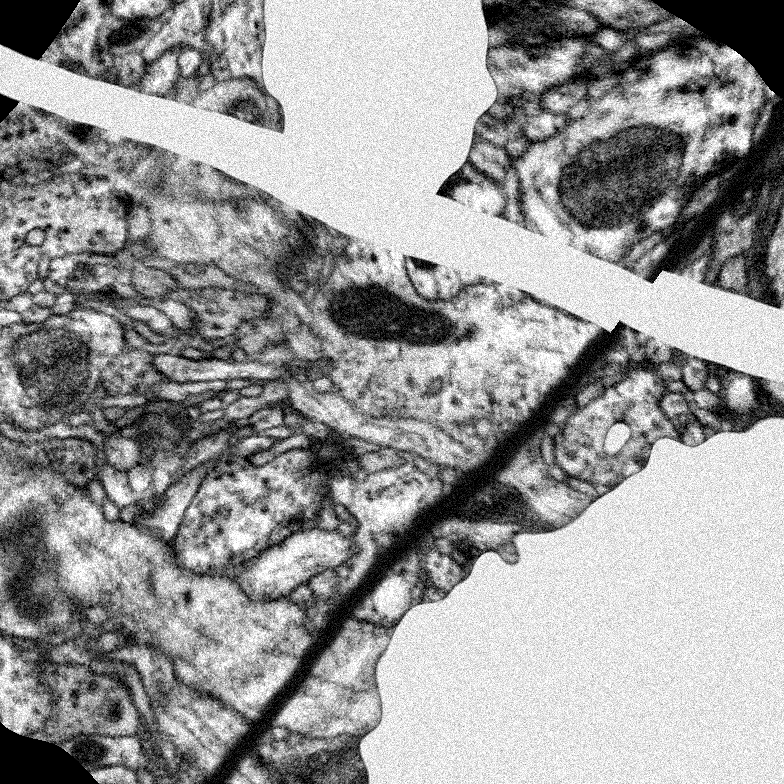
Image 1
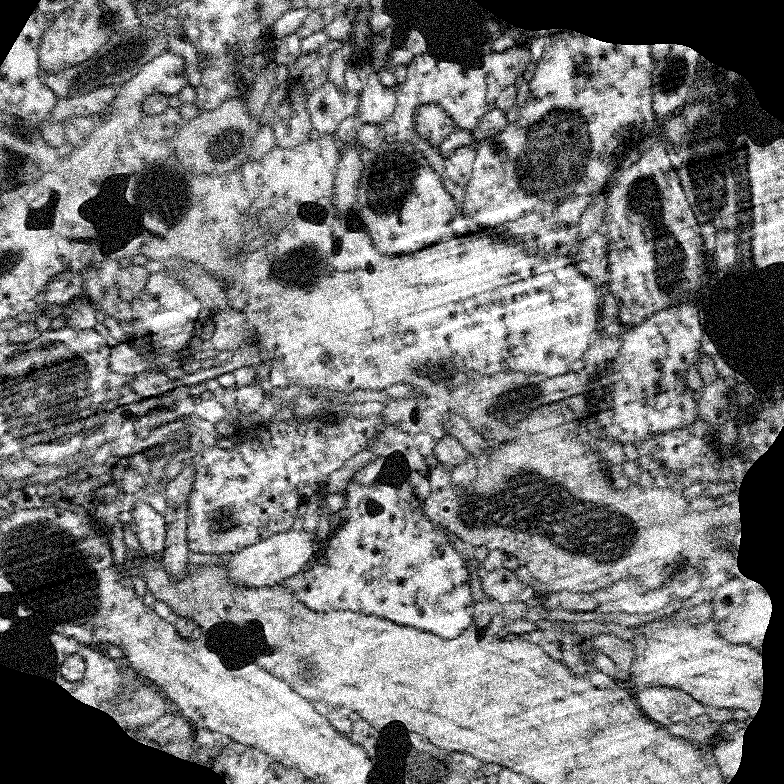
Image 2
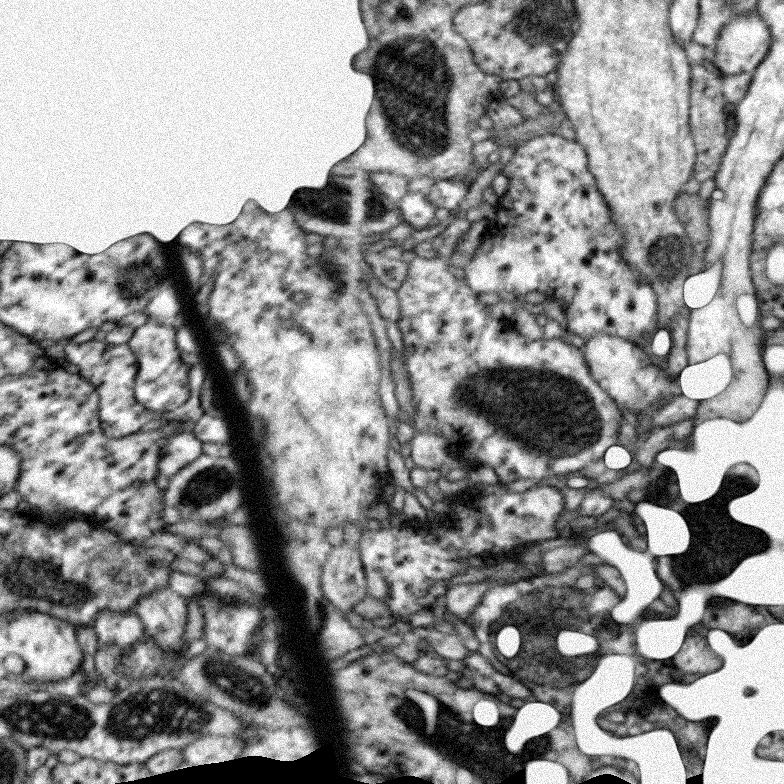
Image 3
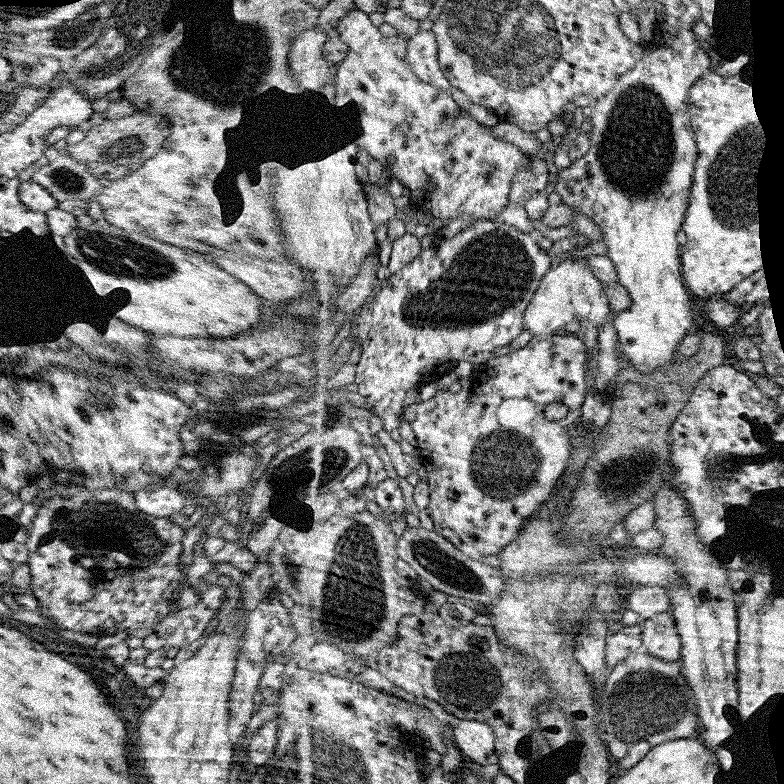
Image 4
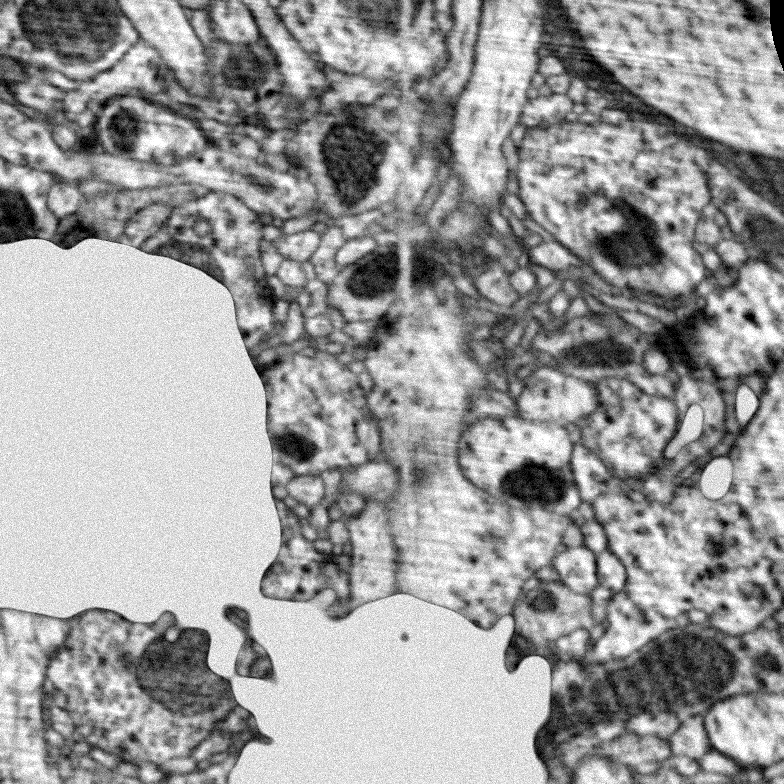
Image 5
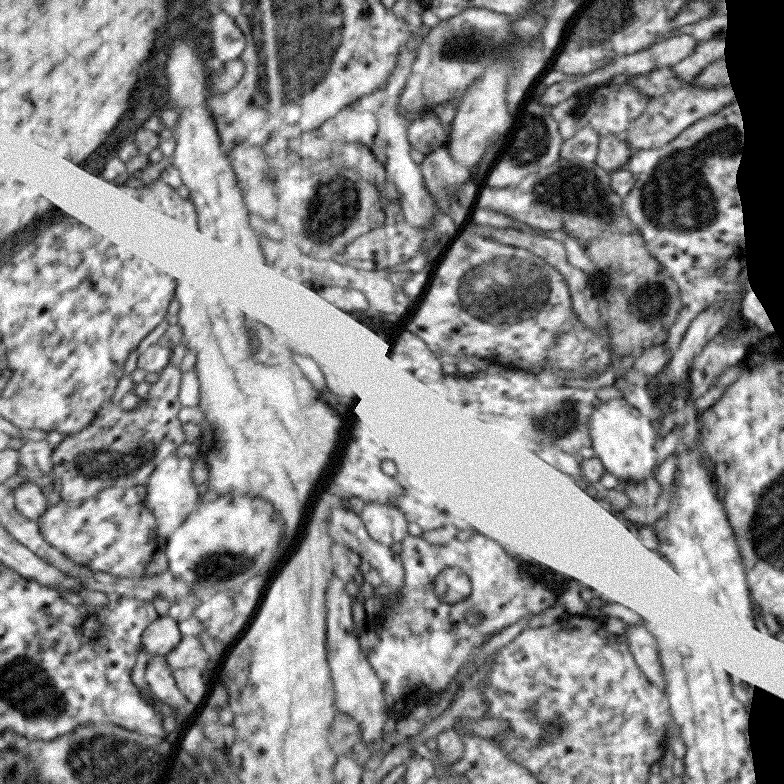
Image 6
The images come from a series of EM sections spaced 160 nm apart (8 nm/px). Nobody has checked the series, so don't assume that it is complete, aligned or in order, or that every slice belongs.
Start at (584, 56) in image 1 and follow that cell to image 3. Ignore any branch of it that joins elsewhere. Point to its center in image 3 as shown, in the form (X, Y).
(111, 368)

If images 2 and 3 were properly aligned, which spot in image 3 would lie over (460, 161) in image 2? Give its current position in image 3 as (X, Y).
(184, 344)

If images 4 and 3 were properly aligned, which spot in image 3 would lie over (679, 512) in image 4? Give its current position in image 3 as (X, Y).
(749, 173)

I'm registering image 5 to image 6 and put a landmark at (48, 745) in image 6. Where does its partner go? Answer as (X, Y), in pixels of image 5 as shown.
(741, 650)

